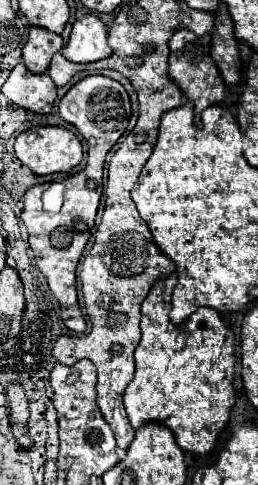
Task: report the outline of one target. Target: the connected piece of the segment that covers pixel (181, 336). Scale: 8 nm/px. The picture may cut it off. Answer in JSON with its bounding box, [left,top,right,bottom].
[123,274,235,456]

